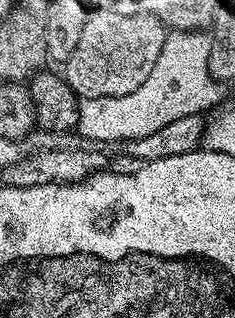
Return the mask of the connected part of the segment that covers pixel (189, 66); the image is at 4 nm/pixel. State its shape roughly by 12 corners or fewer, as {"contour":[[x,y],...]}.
{"contour":[[170,34],[140,90],[78,101],[77,135],[139,140],[218,104],[210,37]]}

